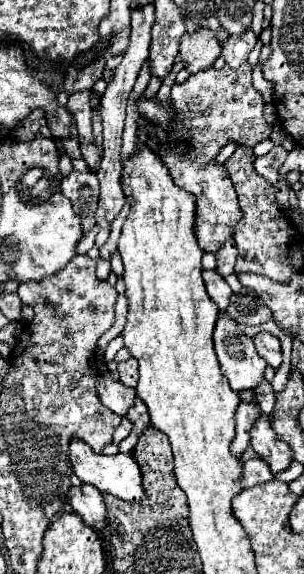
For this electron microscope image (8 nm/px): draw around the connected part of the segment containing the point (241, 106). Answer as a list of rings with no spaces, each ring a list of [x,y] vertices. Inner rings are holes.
[[[244,62],[236,70],[230,66],[224,66],[222,70],[210,68],[202,70],[202,74],[192,74],[182,84],[174,84],[172,112],[174,122],[166,130],[168,144],[160,144],[160,160],[168,166],[174,182],[196,198],[194,234],[200,248],[204,252],[218,252],[218,248],[232,236],[242,212],[228,170],[214,158],[228,142],[240,142],[252,148],[262,140],[270,140],[272,132],[272,126],[264,120],[264,100],[252,86],[252,66]],[[178,146],[188,148],[190,156],[180,156],[176,152]]]

